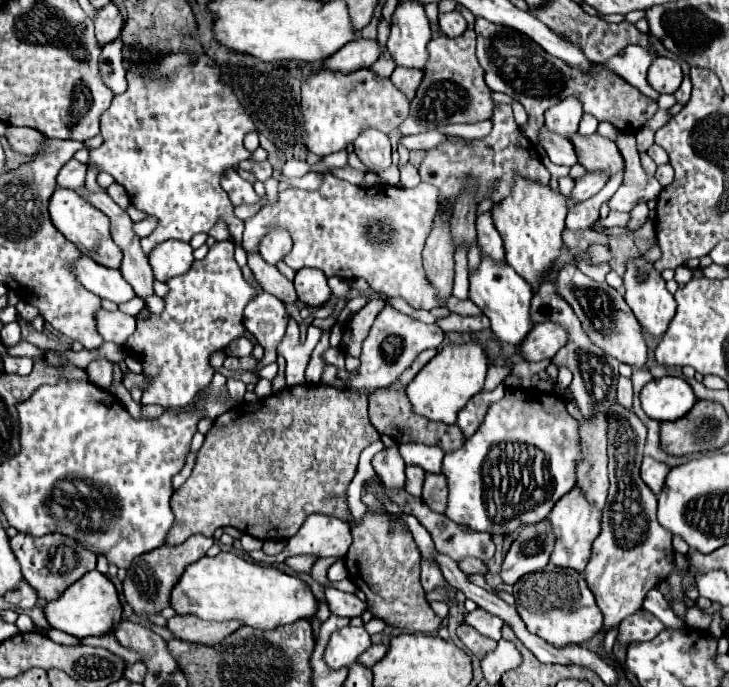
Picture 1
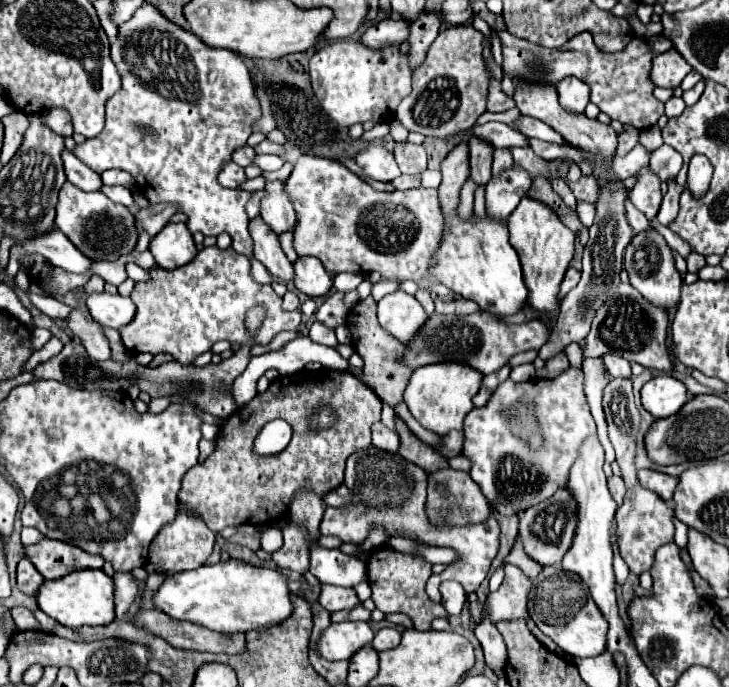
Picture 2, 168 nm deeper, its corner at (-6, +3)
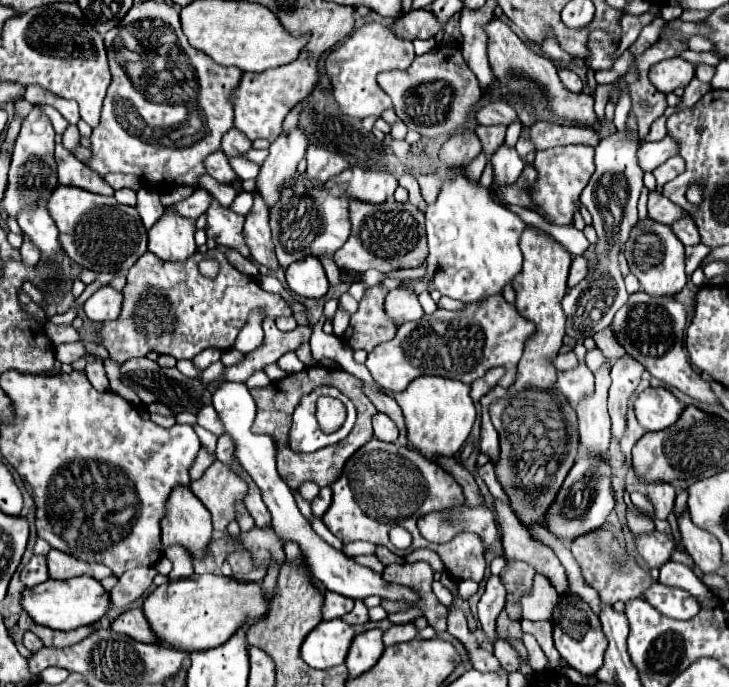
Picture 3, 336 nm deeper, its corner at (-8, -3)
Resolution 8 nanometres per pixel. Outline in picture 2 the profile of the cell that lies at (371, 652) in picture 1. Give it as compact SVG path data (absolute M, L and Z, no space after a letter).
M384 627L384 629L380 629L380 631L374 635L372 647L374 647L376 651L392 649L392 647L396 647L396 645L400 643L400 637L402 637L402 633L400 633L398 629L394 629L394 627Z

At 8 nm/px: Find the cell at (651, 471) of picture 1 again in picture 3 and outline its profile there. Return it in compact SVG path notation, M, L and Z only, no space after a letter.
M636 483L630 489L644 493L652 501L658 519L666 519L672 513L676 491L670 483Z

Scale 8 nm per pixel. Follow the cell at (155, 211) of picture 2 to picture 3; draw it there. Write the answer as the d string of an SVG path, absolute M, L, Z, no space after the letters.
M198 189L190 197L170 205L168 209L170 211L178 211L178 215L182 215L182 217L198 219L202 213L206 213L206 207L210 205L210 199L212 199L212 195L206 189Z

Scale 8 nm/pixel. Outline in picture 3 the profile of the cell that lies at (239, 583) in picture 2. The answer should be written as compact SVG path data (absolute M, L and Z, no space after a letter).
M194 575L180 581L168 581L156 587L144 601L144 615L152 627L152 631L162 639L162 643L176 647L180 651L200 651L218 647L218 643L226 643L240 627L252 623L258 617L268 613L268 595L260 583L244 583L224 575Z

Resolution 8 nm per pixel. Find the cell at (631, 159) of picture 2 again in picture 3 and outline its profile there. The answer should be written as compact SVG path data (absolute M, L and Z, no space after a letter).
M666 135L662 141L642 143L638 147L638 165L644 173L654 171L658 165L662 165L666 159L674 157L676 153L678 153L678 143L674 143L674 139L670 139Z

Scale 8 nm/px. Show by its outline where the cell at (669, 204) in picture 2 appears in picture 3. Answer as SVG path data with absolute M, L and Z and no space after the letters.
M684 215L684 217L678 219L678 221L674 221L670 227L672 227L674 235L676 235L684 245L696 245L696 243L700 243L700 239L698 239L698 229L694 227L694 221L692 221L688 215Z

